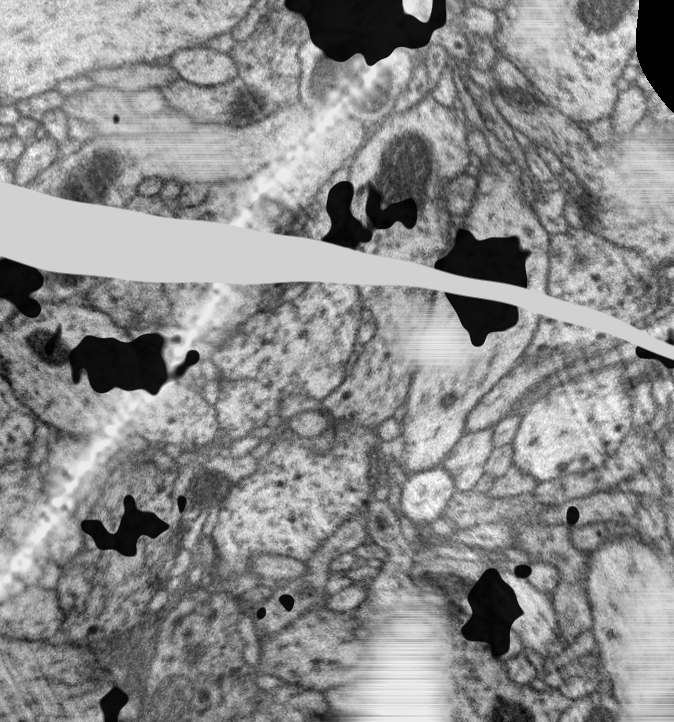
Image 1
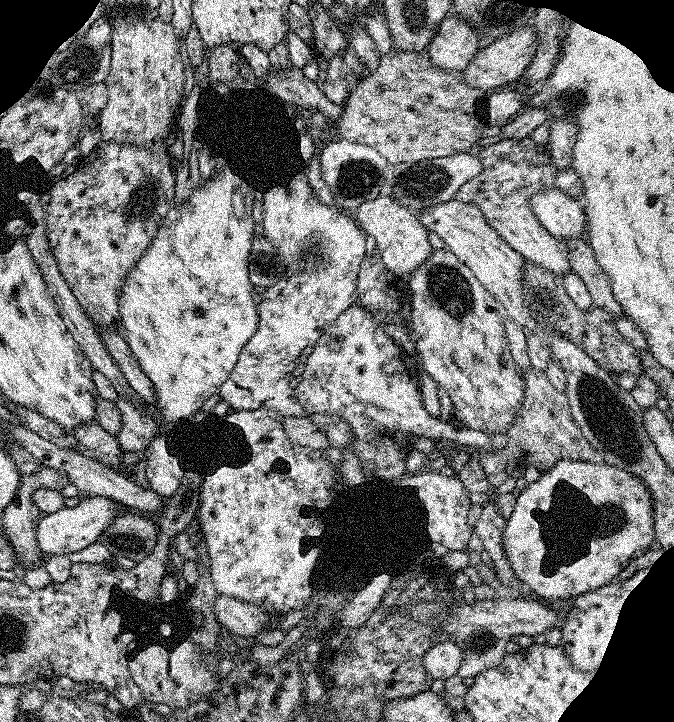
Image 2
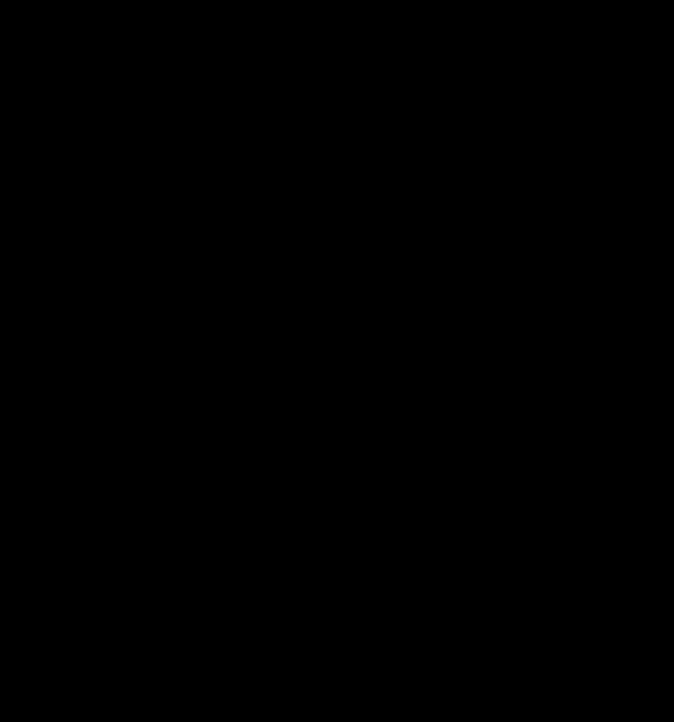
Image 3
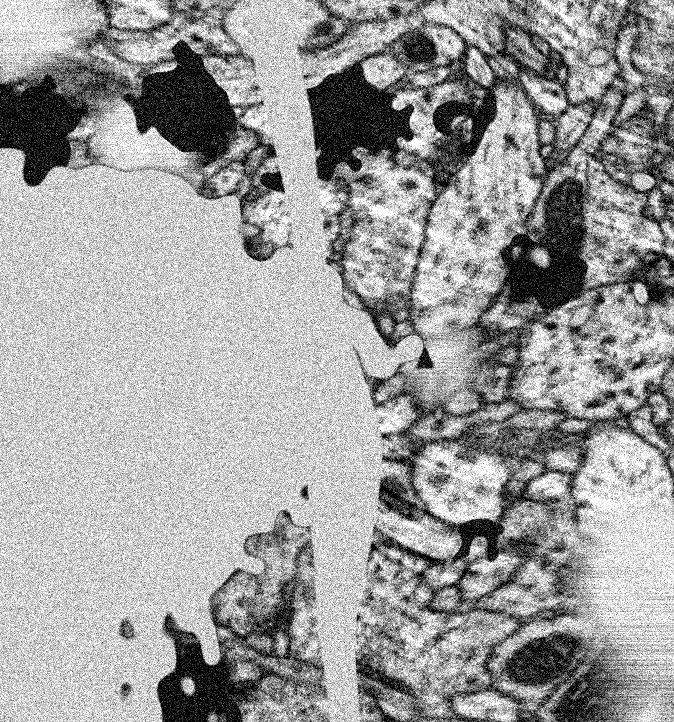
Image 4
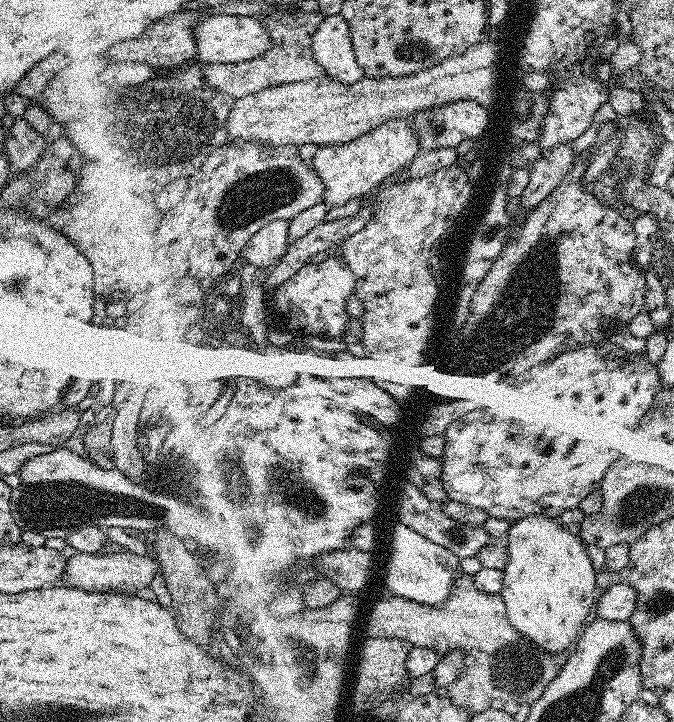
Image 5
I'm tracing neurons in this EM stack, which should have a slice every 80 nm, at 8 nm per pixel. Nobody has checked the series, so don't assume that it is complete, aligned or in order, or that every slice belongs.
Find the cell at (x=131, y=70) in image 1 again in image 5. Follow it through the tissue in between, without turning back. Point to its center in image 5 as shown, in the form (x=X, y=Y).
(x=166, y=45)

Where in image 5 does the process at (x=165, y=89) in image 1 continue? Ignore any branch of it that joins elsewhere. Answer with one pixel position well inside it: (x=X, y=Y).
(x=288, y=61)

